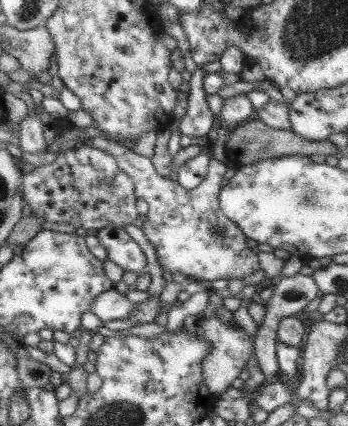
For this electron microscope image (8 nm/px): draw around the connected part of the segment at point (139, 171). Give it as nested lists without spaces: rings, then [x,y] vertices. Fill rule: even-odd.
[[[101,136],[79,142],[76,147],[105,150],[115,159],[117,167],[131,178],[136,199],[148,204],[148,213],[141,229],[155,247],[157,262],[163,271],[182,273],[189,280],[212,282],[219,279],[241,280],[260,270],[256,250],[249,248],[249,238],[219,209],[218,198],[227,170],[226,161],[217,161],[211,157],[207,177],[199,183],[199,187],[187,190],[171,178],[158,175],[149,157],[137,155]]]

